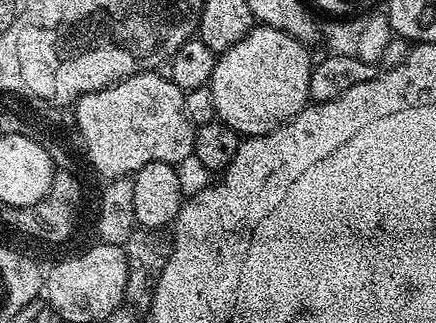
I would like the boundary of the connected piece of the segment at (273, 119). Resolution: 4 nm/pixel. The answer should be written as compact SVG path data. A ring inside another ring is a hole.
M258 24L246 37L239 39L235 47L220 54L215 63L215 71L208 87L215 99L218 118L245 137L264 137L272 134L273 130L285 125L296 113L310 104L309 88L313 67L306 42L296 41L291 35L269 25Z

